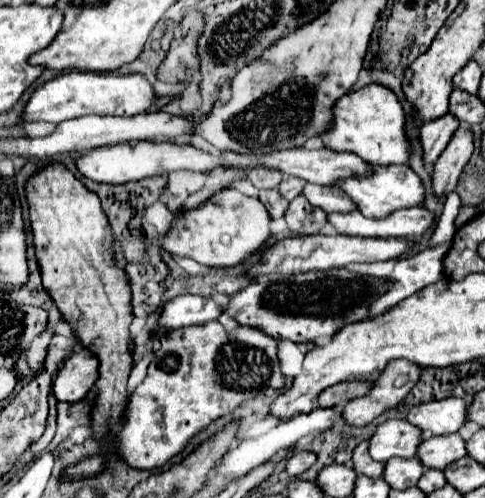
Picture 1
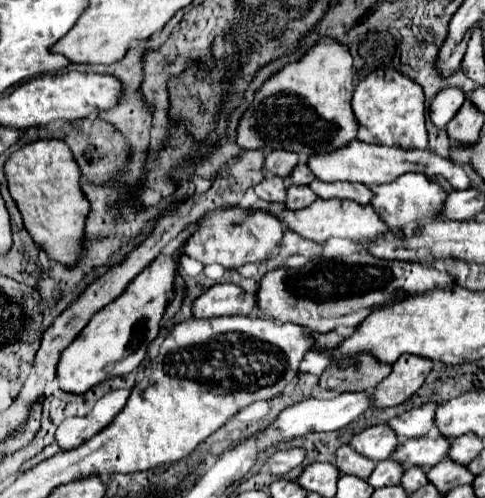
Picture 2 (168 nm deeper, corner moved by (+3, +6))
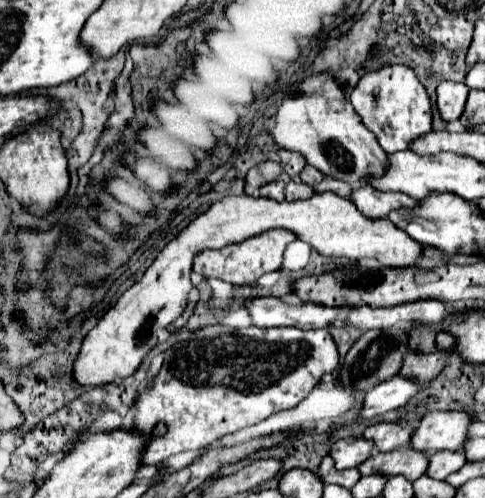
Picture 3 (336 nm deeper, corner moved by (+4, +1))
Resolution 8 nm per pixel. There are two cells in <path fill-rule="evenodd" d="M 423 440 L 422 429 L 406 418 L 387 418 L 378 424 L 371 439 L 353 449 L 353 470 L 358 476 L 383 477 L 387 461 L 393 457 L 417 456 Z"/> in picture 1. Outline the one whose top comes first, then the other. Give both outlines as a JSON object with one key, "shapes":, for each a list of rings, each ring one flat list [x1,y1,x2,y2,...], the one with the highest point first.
{"shapes":[[[387,418,378,424,369,439,369,453,375,461,386,464,393,457,412,458,424,440,422,429,406,418]],[[364,440,353,449,353,470,358,476,383,477,385,464,375,461,369,453,369,440]]]}

